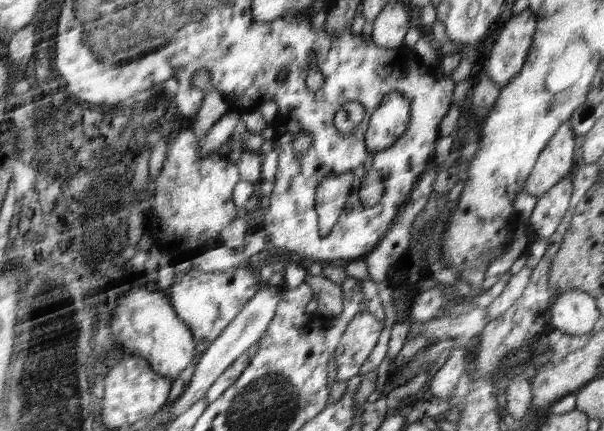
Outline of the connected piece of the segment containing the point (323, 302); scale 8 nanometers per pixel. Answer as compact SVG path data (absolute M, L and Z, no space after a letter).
M305 272L305 282L309 283L317 293L318 316L339 318L344 307L344 294L341 287L322 275L312 276L307 272Z

